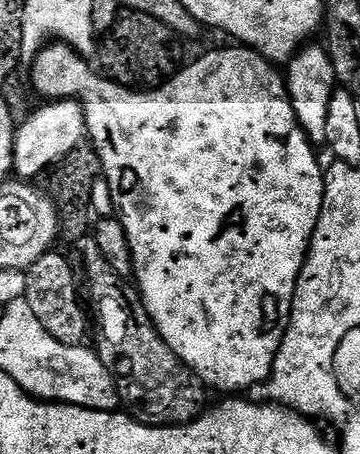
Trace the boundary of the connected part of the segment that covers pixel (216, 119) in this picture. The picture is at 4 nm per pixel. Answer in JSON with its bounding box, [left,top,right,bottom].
[30,43,325,395]

